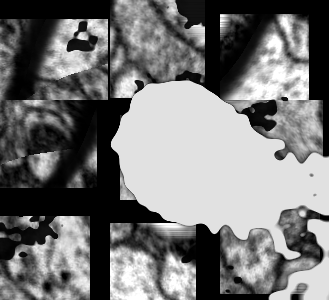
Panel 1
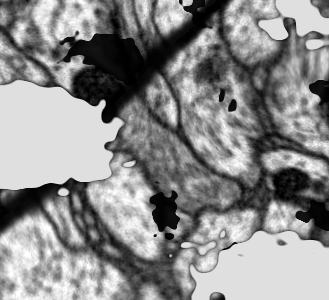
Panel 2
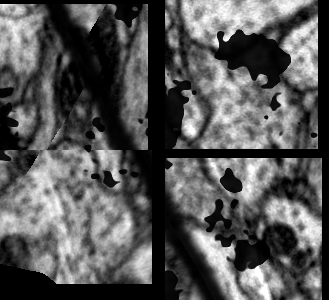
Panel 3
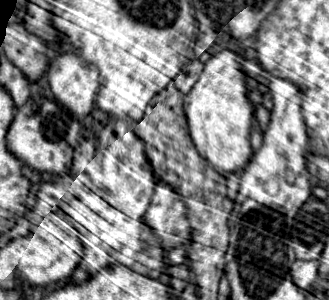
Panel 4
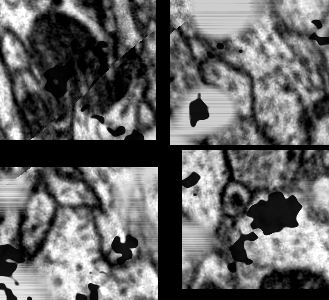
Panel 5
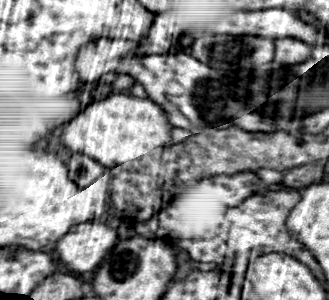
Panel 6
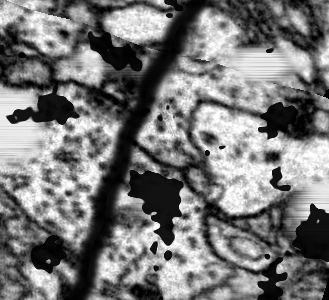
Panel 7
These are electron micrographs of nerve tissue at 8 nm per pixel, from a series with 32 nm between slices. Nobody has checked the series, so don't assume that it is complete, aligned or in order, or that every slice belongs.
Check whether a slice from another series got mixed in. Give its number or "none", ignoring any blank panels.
7

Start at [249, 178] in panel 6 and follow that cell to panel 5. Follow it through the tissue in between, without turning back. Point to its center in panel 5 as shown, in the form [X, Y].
[237, 89]

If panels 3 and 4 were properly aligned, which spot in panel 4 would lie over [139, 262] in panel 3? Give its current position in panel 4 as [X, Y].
[248, 17]

